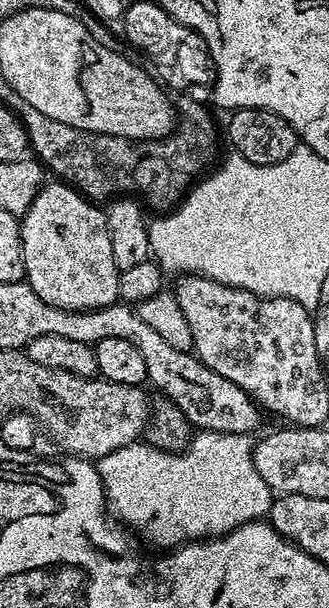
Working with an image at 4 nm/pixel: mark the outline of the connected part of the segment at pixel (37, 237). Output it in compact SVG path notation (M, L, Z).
M54 180L43 185L32 204L21 215L22 251L24 252L25 281L30 283L32 292L44 300L65 310L99 310L115 305L118 297L119 268L112 260L112 240L108 236L105 213L91 199L81 195L73 186Z

